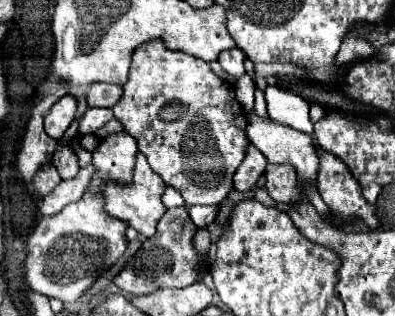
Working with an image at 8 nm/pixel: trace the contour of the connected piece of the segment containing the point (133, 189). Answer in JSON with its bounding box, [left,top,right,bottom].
[101,154,167,238]

